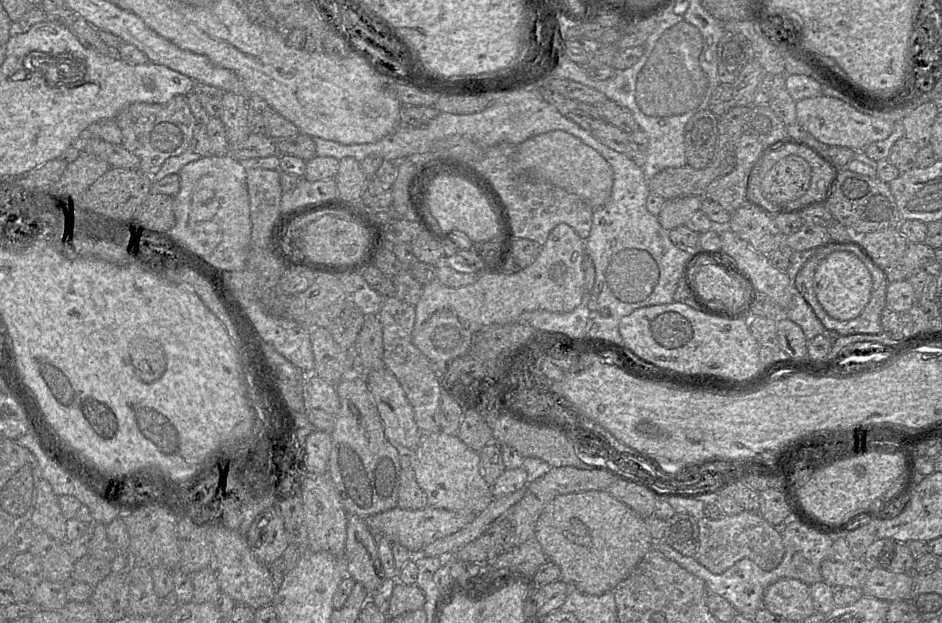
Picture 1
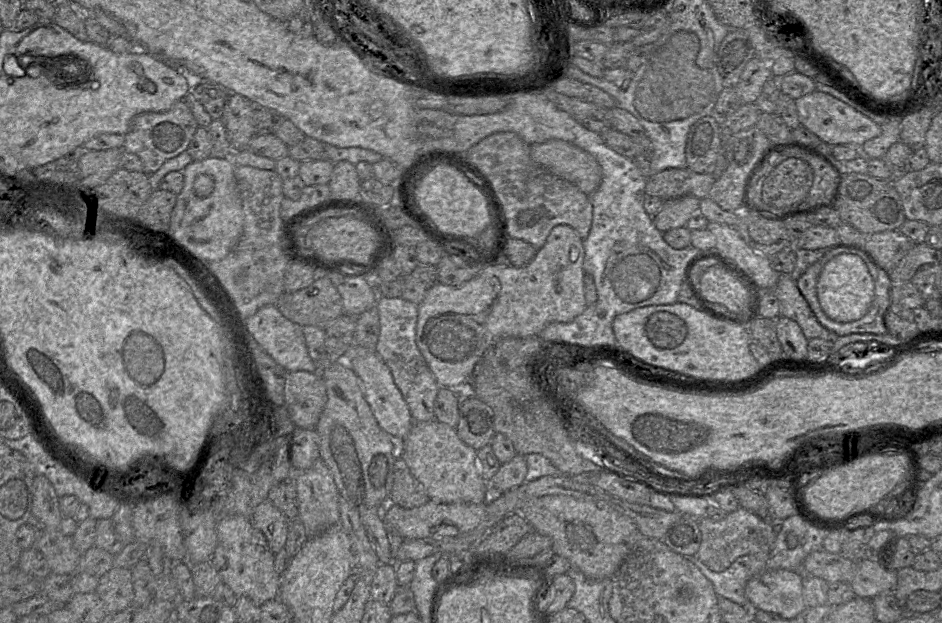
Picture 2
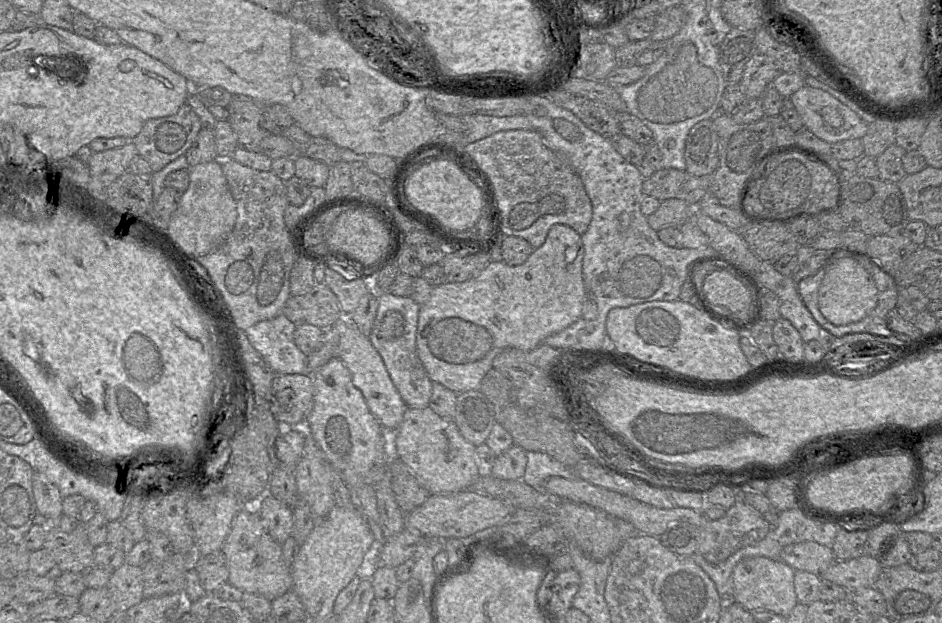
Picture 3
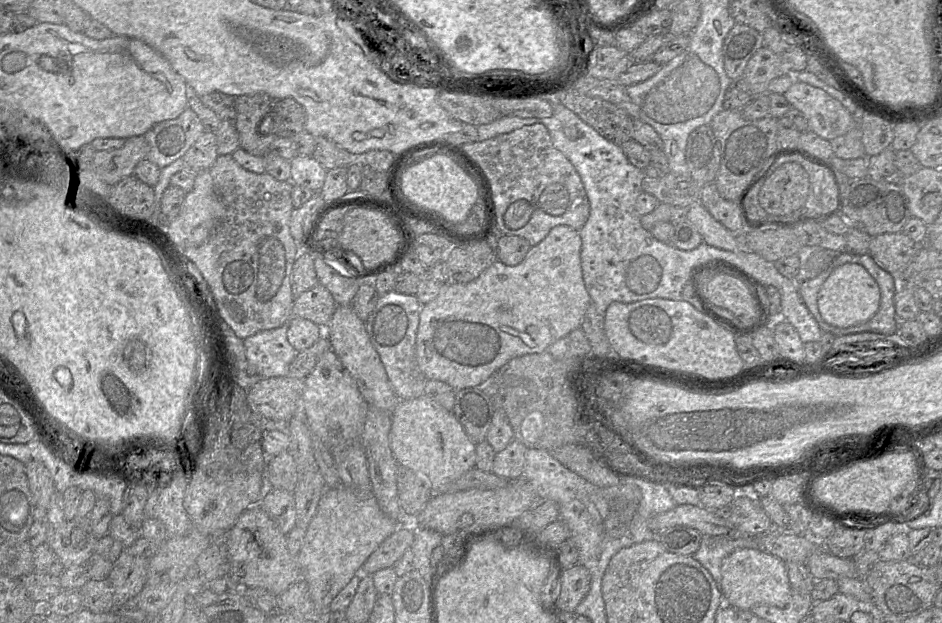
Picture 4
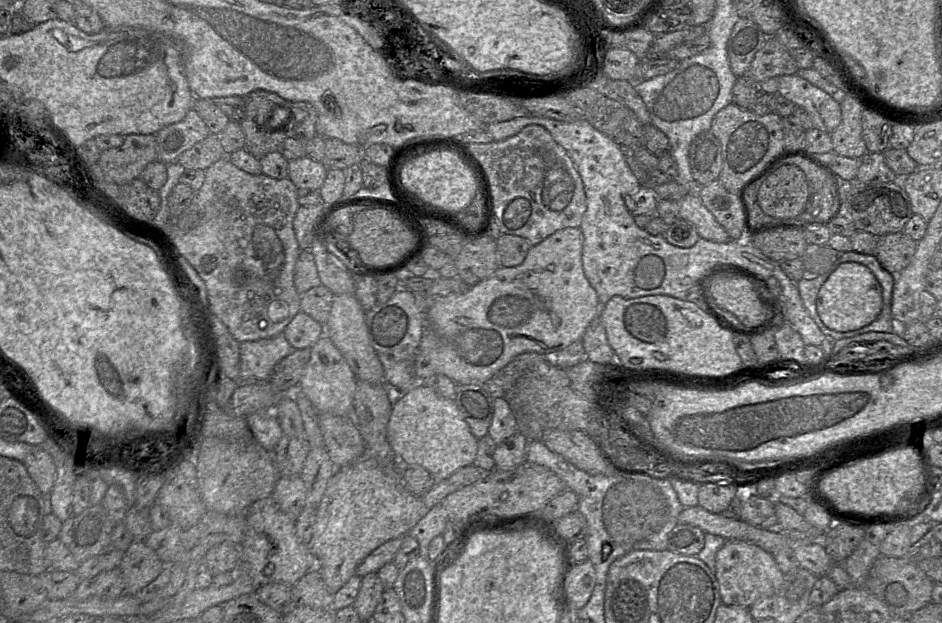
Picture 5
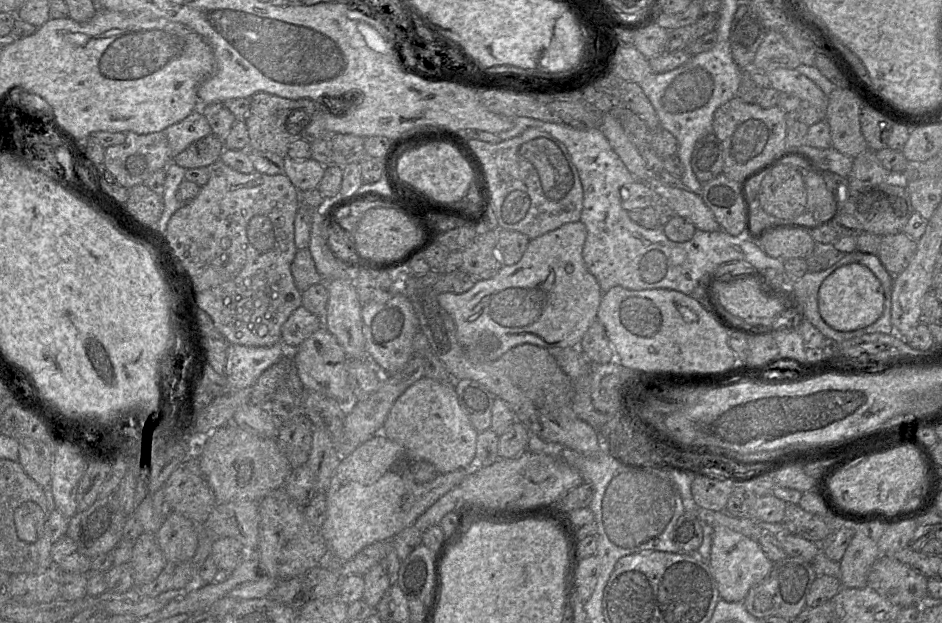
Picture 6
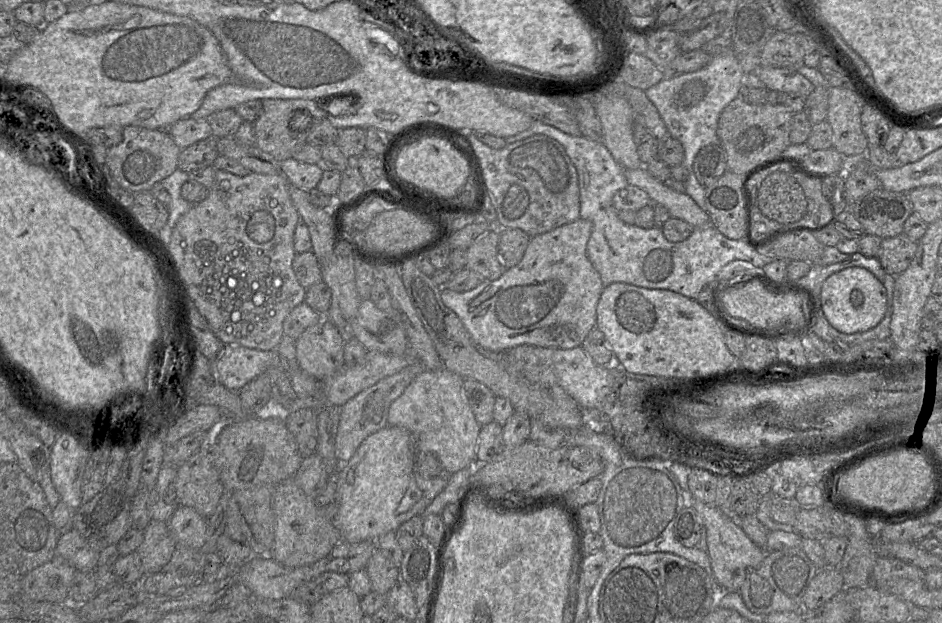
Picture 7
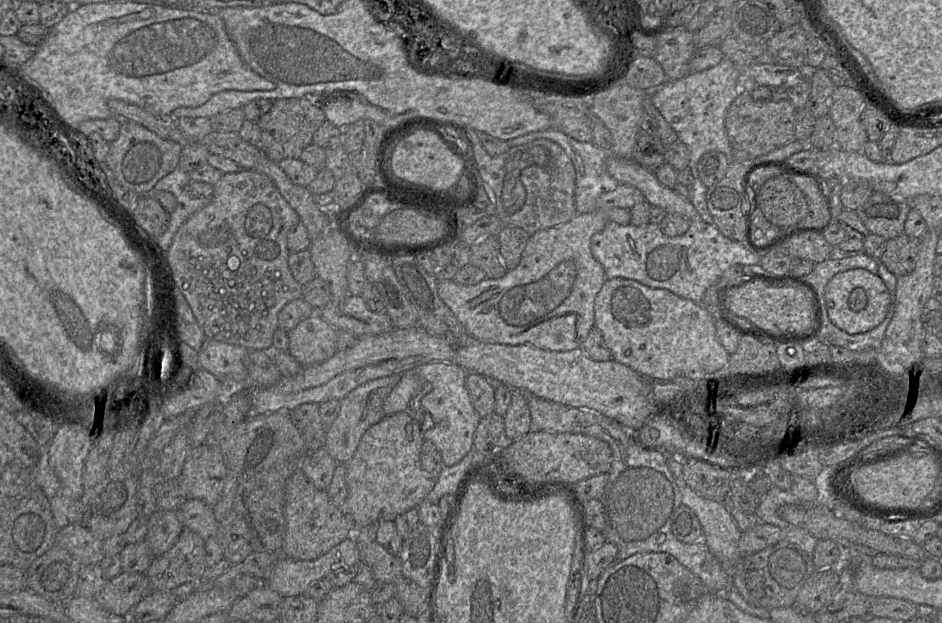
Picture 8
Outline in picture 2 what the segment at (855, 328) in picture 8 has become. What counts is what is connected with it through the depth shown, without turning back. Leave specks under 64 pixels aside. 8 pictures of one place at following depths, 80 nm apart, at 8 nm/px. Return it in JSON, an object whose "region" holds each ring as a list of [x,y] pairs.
{"region":[[[852,253],[829,257],[817,280],[817,297],[823,312],[839,323],[861,319],[869,310],[875,295],[875,282],[867,263]]]}

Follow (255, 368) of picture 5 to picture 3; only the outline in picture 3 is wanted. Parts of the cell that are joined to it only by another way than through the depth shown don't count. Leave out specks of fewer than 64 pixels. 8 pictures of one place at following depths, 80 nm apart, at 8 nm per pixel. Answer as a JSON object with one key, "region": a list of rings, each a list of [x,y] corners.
{"region":[[[283,313],[245,330],[250,344],[276,374],[307,374],[308,361],[294,342],[296,325]]]}

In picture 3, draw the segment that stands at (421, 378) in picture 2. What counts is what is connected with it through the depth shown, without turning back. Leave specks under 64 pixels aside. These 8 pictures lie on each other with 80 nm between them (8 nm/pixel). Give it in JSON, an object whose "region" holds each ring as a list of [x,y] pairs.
{"region":[[[378,292],[379,307],[369,339],[380,354],[390,378],[408,408],[429,406],[433,381],[419,359],[416,333],[420,305],[411,297],[401,297],[389,292]]]}

